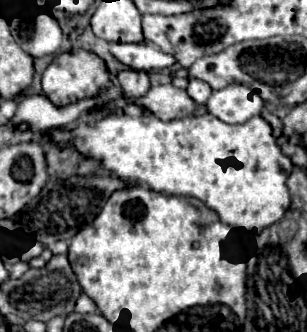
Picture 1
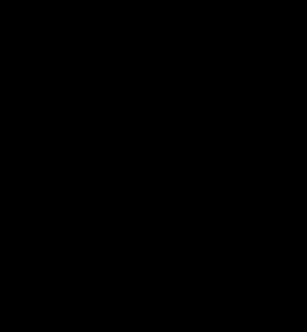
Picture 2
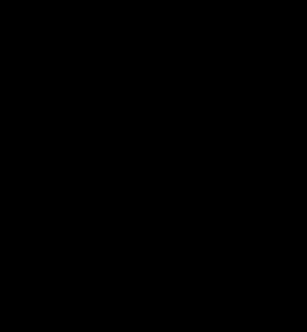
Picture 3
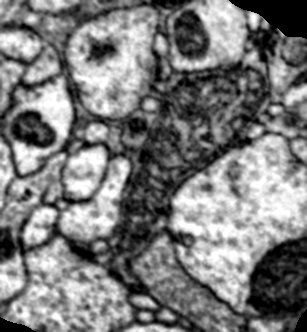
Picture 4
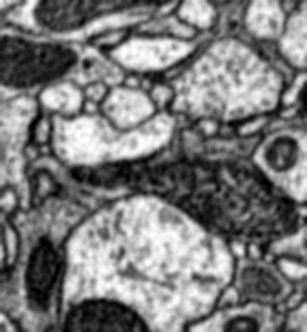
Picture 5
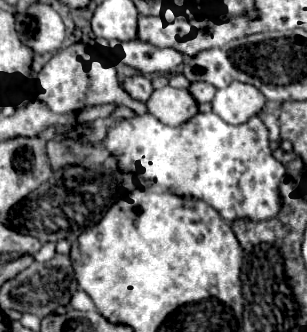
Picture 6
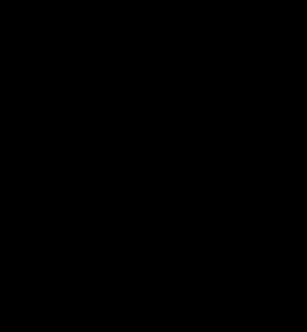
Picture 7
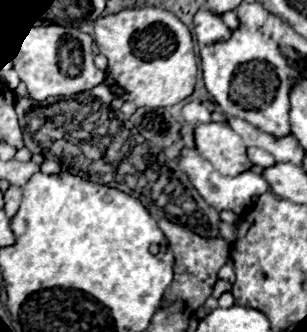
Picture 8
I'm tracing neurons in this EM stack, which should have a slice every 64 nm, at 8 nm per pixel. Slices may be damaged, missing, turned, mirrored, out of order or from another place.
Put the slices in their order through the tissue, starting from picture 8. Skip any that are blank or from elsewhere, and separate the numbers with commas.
8, 4, 5, 6, 1

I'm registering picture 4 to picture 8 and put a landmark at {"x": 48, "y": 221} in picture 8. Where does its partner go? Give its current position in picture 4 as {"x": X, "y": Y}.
{"x": 273, "y": 178}

